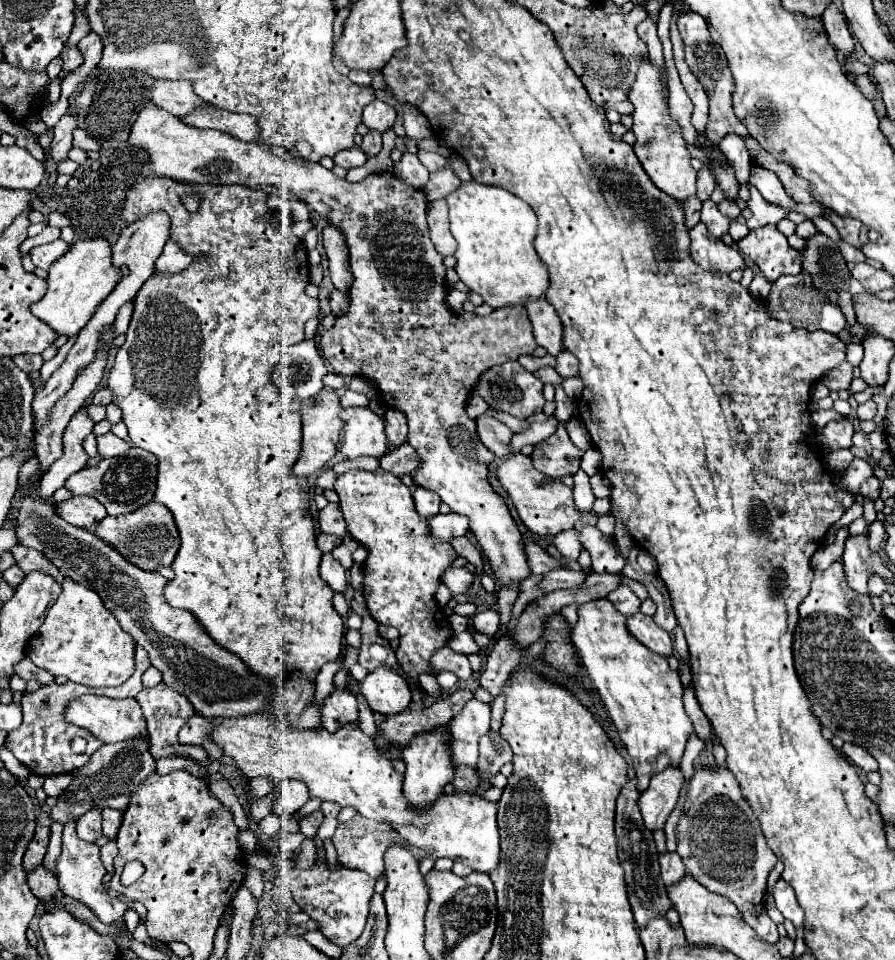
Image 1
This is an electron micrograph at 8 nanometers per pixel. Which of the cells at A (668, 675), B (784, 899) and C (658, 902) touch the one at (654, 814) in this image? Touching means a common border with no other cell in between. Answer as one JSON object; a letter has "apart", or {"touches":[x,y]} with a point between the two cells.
{"A":{"touches":[655,775]},"B":"apart","C":{"touches":[641,814]}}

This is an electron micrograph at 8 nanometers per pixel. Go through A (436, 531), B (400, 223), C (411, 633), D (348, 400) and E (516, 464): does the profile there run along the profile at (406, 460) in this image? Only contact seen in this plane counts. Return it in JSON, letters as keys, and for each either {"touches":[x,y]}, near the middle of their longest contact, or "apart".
{"A":"apart","B":{"touches":[416,456]},"C":{"touches":[389,471]},"D":"apart","E":"apart"}

